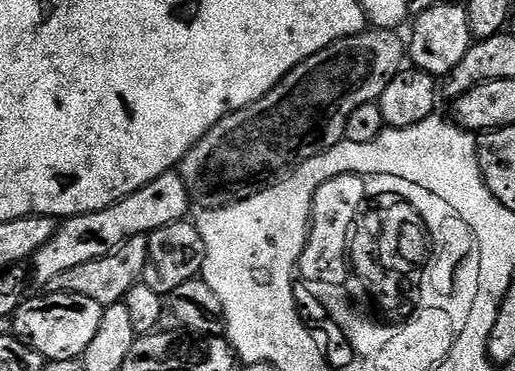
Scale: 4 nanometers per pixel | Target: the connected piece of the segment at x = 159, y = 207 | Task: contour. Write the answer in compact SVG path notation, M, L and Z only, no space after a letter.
M171 171L152 179L140 191L132 191L124 199L120 199L112 207L104 207L95 213L85 213L79 217L67 217L59 224L57 231L36 251L32 258L32 266L28 273L29 280L42 287L48 287L56 275L64 275L72 267L80 267L80 263L92 263L92 259L108 255L118 246L123 245L127 237L145 237L155 233L160 227L171 225L187 216L188 198L181 172Z

